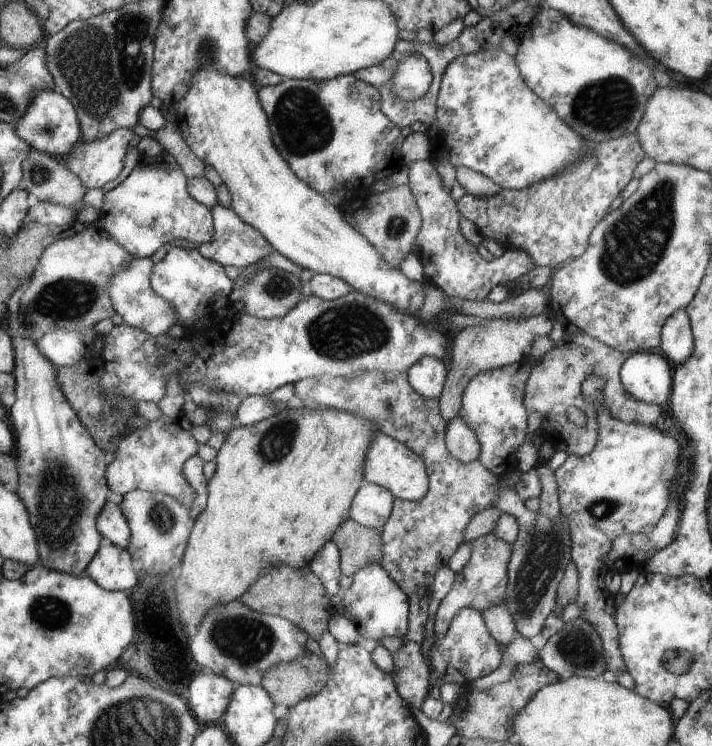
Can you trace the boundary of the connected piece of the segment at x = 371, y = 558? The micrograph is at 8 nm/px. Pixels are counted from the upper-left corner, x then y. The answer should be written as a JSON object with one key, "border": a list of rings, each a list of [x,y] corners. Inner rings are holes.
{"border":[[[351,518],[336,529],[331,538],[340,553],[341,574],[352,577],[355,572],[383,560],[382,530],[360,526]]]}

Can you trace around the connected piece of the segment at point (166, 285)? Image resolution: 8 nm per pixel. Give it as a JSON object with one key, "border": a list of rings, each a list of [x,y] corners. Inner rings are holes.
{"border":[[[171,248],[162,262],[155,264],[151,274],[151,285],[156,294],[173,304],[179,314],[179,324],[184,328],[196,329],[192,324],[201,316],[210,316],[211,319],[218,320],[218,310],[232,307],[230,296],[233,281],[226,275],[224,266],[208,260],[196,248]]]}

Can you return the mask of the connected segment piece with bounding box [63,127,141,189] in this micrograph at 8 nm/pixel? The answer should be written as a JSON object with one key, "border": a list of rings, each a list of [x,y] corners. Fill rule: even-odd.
{"border":[[[120,127],[114,133],[110,133],[100,139],[97,138],[92,142],[80,140],[71,150],[71,153],[66,158],[63,158],[63,160],[68,170],[79,175],[84,186],[87,186],[88,189],[100,188],[106,182],[112,182],[112,180],[120,176],[120,172],[124,168],[124,156],[128,154],[130,148],[138,147],[140,141],[140,136],[134,130]]]}

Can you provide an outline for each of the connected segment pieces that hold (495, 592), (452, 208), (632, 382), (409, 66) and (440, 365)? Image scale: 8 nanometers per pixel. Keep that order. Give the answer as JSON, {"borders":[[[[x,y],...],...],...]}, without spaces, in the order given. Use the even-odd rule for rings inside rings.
{"borders":[[[[494,533],[478,537],[471,542],[472,556],[466,566],[455,574],[452,590],[440,601],[439,608],[434,616],[435,634],[444,637],[451,625],[451,620],[460,609],[470,607],[478,611],[485,611],[491,606],[503,605],[506,600],[506,588],[508,588],[507,564],[512,554],[513,545],[504,542]]],[[[416,161],[409,168],[409,181],[423,217],[419,230],[417,256],[423,266],[423,276],[432,286],[442,289],[448,297],[458,297],[471,301],[481,301],[498,284],[512,285],[517,278],[525,275],[533,266],[528,253],[520,249],[508,248],[500,257],[485,257],[482,249],[468,242],[459,229],[461,214],[458,202],[450,195],[450,189],[444,185],[436,171],[436,166],[429,161]]],[[[660,351],[656,354],[648,352],[632,354],[620,369],[619,377],[623,381],[623,386],[640,401],[663,405],[668,402],[668,398],[671,398],[672,368],[666,362],[666,358],[660,356]]],[[[406,55],[393,75],[391,89],[399,101],[413,101],[426,94],[433,74],[426,59],[420,55]]],[[[432,355],[416,361],[406,373],[411,385],[424,397],[438,398],[446,385],[446,366],[442,359]]]]}

